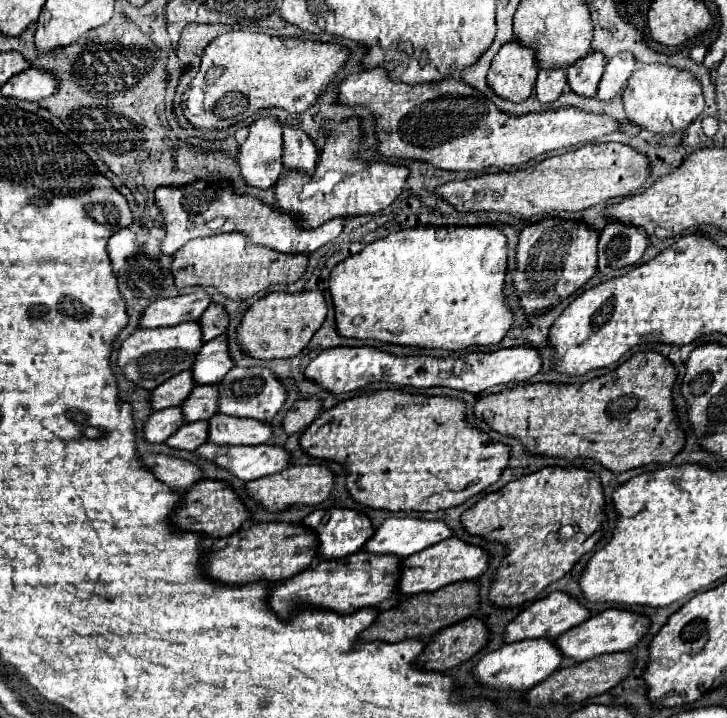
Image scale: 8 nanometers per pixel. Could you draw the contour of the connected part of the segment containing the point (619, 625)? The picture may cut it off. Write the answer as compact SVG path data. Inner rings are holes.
M608 608L600 614L594 614L590 620L582 622L580 626L564 632L562 636L556 638L556 644L560 646L562 654L568 658L574 658L578 662L590 660L600 654L608 652L622 652L622 650L632 650L642 636L650 630L650 618L644 614L636 614L630 610L620 610L620 608Z

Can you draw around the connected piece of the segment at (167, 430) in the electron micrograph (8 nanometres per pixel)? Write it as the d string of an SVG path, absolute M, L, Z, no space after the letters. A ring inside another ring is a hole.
M182 408L156 410L144 426L144 436L148 442L166 442L184 422Z

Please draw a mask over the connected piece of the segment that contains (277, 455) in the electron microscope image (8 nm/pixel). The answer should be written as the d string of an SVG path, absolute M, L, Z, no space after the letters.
M202 444L196 450L200 456L216 462L218 466L230 470L234 476L250 482L266 474L280 472L290 466L290 452L284 446L220 446Z

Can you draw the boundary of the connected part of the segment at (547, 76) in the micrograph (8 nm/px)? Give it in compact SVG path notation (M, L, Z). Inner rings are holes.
M538 72L536 98L540 102L554 102L566 86L566 72Z

